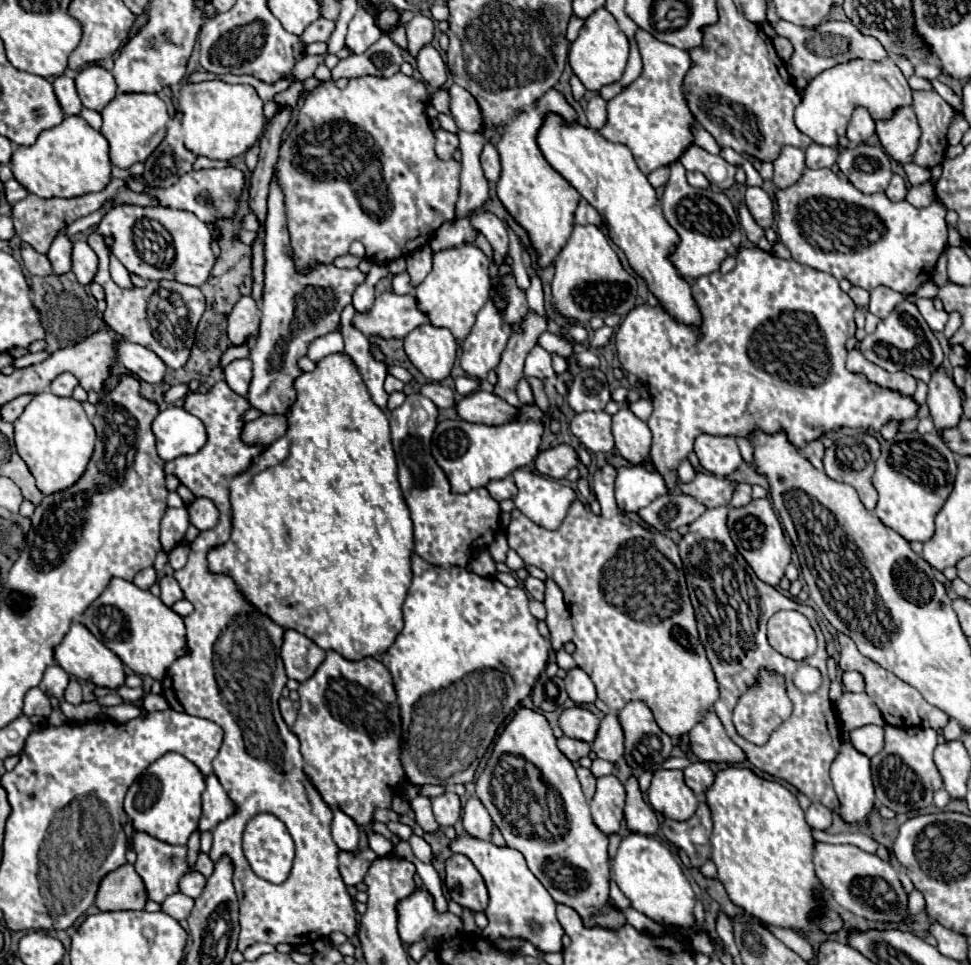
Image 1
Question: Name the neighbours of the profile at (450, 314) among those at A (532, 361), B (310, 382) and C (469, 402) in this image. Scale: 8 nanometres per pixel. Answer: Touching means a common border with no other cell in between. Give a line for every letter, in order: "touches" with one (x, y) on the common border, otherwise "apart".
A: apart
B: apart
C: apart

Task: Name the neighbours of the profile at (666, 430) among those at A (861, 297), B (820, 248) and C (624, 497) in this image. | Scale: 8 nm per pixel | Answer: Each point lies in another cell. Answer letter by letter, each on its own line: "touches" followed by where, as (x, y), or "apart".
A: touches (852, 300)
B: touches (814, 268)
C: touches (662, 476)

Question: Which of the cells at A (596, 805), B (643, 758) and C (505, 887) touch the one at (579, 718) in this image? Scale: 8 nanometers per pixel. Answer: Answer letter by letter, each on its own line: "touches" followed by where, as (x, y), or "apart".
A: apart
B: apart
C: apart

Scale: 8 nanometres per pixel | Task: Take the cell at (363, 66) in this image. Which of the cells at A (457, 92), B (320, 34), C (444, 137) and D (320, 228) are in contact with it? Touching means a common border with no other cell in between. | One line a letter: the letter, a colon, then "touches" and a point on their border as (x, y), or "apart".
A: apart
B: apart
C: apart
D: touches (375, 75)

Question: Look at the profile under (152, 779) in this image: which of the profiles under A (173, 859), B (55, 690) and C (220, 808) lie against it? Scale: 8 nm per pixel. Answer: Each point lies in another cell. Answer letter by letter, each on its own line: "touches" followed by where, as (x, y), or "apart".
A: touches (159, 838)
B: apart
C: touches (201, 802)

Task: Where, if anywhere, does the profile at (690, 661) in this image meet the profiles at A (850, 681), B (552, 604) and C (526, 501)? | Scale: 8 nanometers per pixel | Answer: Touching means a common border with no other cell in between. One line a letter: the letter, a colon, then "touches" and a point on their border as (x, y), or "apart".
A: apart
B: touches (566, 605)
C: touches (543, 526)

